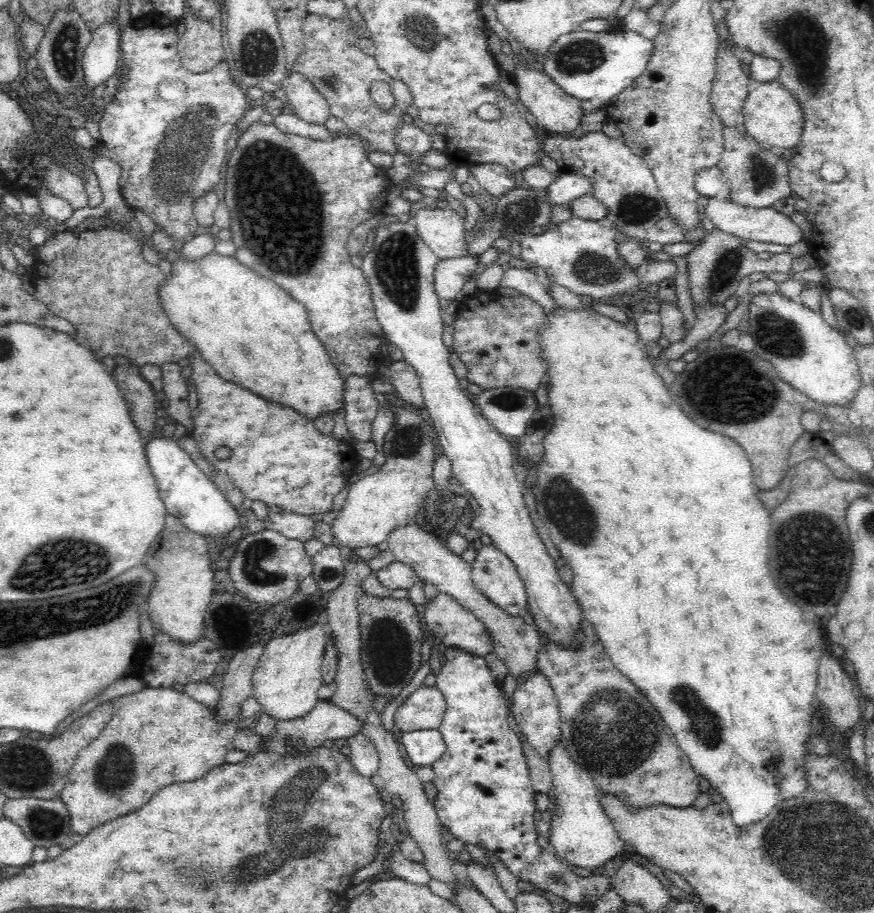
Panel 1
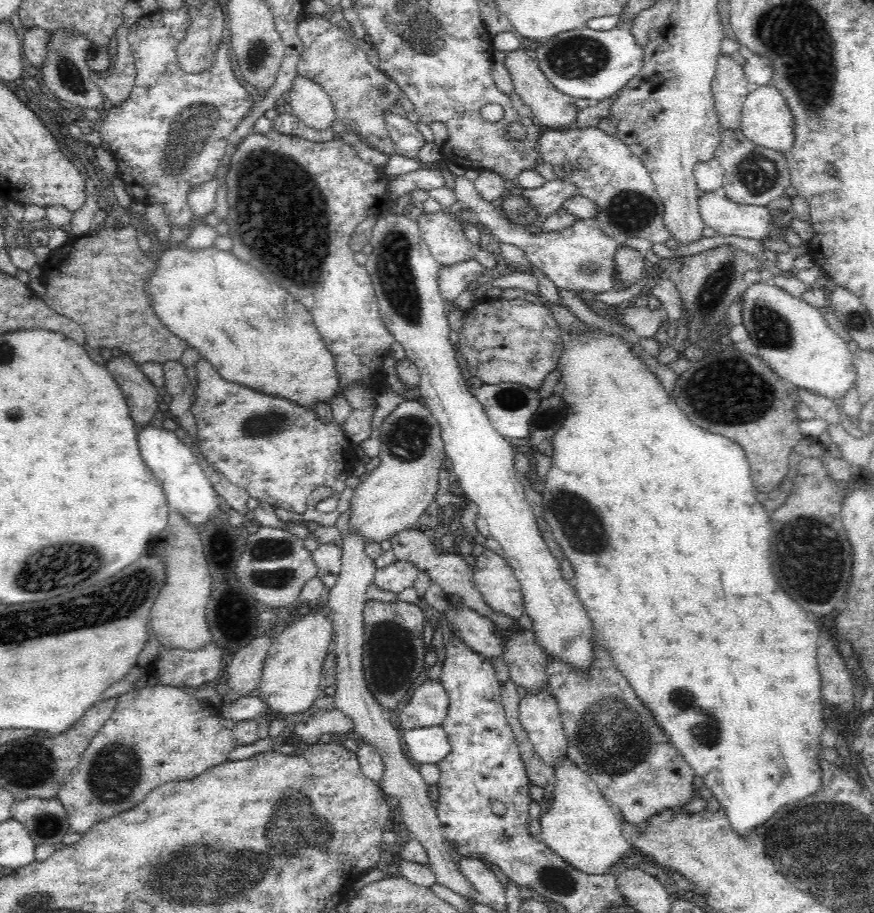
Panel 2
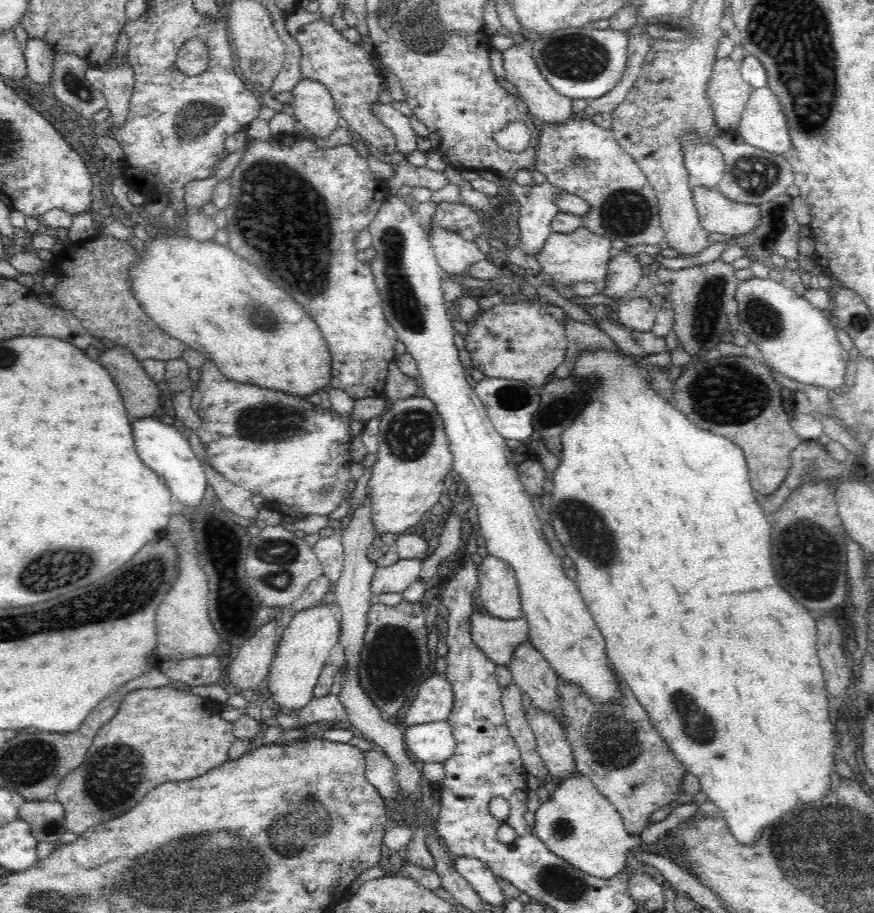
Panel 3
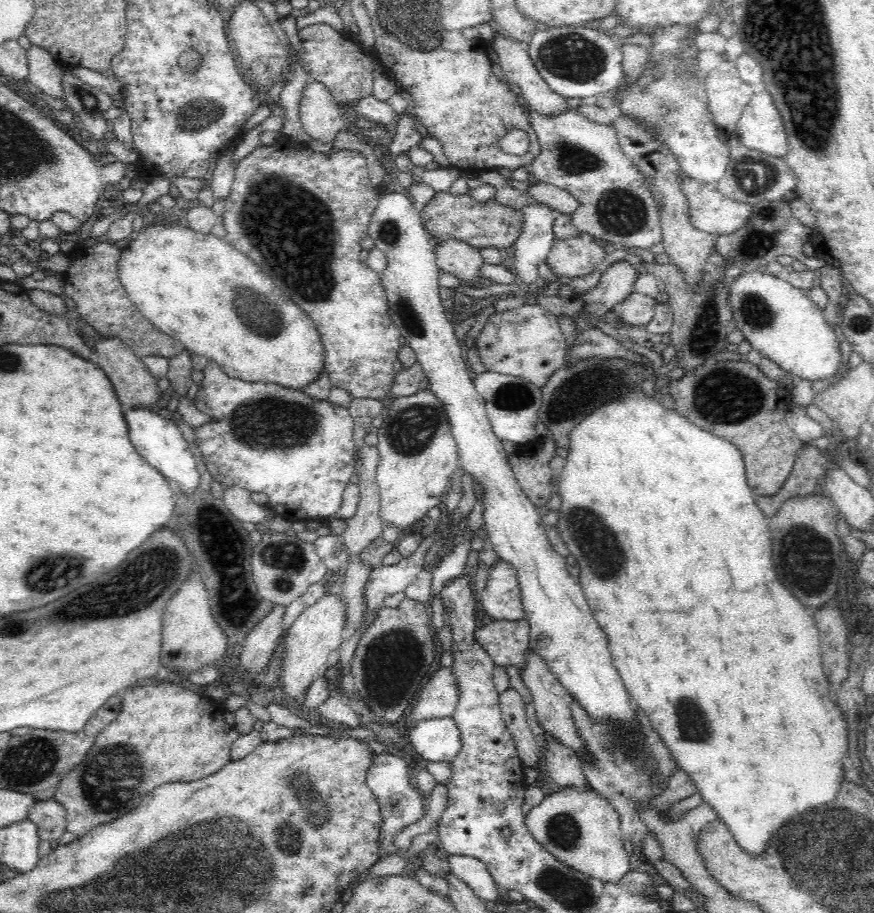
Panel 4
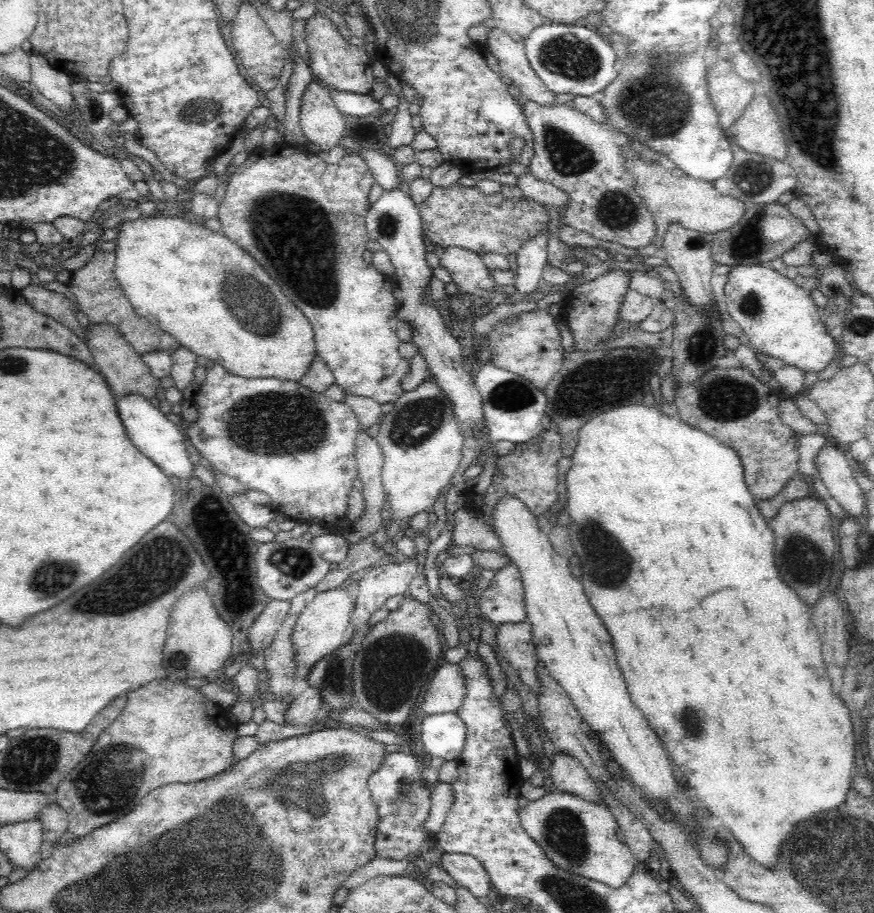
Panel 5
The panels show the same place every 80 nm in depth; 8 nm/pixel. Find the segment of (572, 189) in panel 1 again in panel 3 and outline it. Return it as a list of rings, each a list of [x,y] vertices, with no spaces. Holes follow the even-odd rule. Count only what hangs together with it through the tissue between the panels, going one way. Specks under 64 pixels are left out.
[[[515,179],[505,180],[507,188],[519,202],[520,218],[518,229],[520,238],[517,249],[528,257],[538,258],[542,254],[546,240],[553,234],[551,223],[558,214],[554,196],[558,188],[545,181],[541,185],[519,185]]]

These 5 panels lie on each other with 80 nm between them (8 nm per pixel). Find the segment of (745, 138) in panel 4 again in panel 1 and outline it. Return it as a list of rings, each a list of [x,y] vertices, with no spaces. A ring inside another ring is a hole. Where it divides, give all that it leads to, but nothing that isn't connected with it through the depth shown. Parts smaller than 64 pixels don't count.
[[[777,80],[761,83],[749,92],[742,109],[744,120],[741,129],[756,142],[775,151],[790,149],[798,144],[802,132],[802,109]]]

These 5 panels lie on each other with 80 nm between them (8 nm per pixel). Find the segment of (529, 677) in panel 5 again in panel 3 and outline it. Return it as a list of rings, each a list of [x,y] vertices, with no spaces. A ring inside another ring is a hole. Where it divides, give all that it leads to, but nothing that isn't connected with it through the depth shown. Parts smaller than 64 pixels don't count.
[[[474,613],[470,617],[474,644],[492,661],[507,666],[514,651],[528,640],[529,624],[524,614],[517,619],[503,621],[490,615]]]

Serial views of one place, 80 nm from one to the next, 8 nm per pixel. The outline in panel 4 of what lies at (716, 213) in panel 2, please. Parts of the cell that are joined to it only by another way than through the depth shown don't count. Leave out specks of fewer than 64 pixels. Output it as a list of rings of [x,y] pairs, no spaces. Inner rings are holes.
[[[683,173],[680,174],[680,191],[682,196],[686,197],[688,205],[688,217],[693,228],[712,236],[731,234],[746,224],[752,213],[752,205],[746,204],[744,200],[736,200],[724,196],[715,186],[707,185],[686,178]]]

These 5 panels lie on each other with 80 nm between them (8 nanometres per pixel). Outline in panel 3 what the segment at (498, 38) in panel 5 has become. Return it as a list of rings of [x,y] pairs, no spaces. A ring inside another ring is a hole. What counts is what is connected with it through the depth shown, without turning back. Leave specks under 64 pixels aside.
[[[512,44],[500,51],[503,60],[504,76],[508,82],[516,86],[517,93],[523,104],[528,106],[528,116],[537,123],[558,123],[564,122],[566,118],[573,116],[573,99],[563,97],[552,88],[552,85],[542,76],[538,70],[535,60],[525,52],[519,45]]]

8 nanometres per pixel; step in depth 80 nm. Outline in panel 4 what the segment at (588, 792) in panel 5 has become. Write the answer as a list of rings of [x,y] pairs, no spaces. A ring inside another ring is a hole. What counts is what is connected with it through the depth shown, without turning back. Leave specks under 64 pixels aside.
[[[550,736],[547,738],[548,746],[543,748],[546,757],[543,774],[550,779],[550,782],[563,789],[570,787],[576,787],[578,791],[592,789],[582,771],[582,763],[577,754]]]

